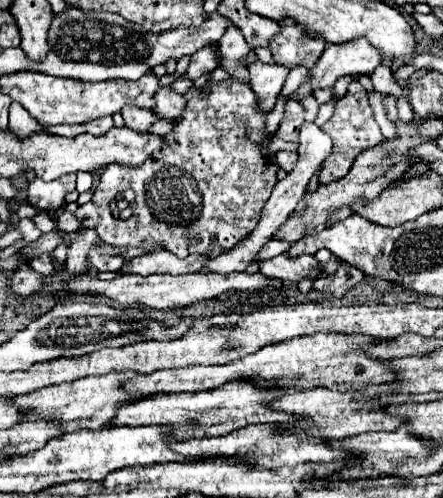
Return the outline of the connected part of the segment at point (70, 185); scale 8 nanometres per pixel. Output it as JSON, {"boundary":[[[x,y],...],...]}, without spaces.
{"boundary":[[[64,175],[56,181],[40,181],[34,179],[28,183],[26,195],[28,195],[28,203],[32,207],[44,209],[44,211],[58,211],[54,207],[64,207],[66,201],[64,197],[68,193],[72,193],[76,189],[76,175]]]}

